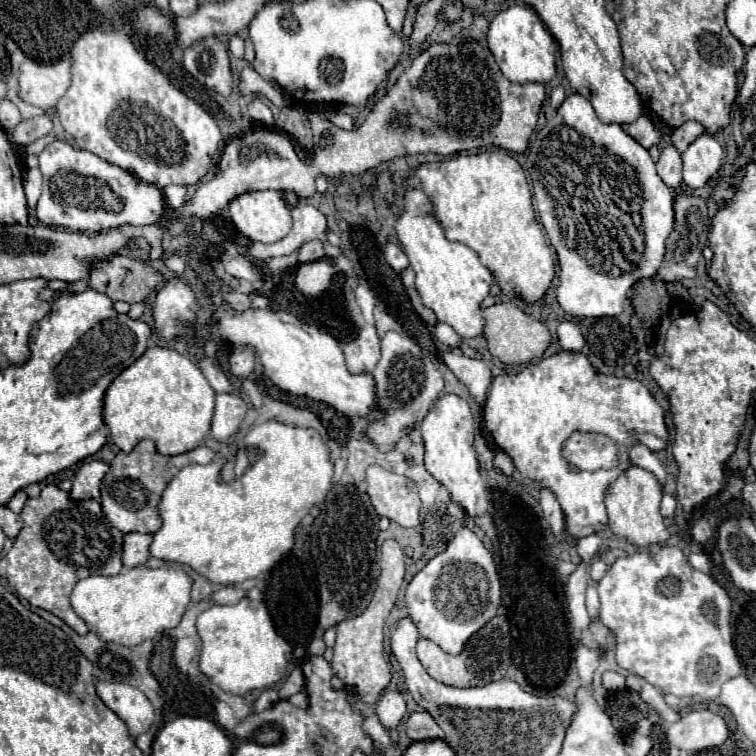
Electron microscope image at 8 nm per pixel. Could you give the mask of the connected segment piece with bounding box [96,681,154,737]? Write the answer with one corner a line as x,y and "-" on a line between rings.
96,681
96,689
106,707
128,725
132,737
138,737
150,729
154,709
140,689
118,681

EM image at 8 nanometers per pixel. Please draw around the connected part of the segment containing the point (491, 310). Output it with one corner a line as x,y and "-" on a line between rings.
496,303
492,307
486,307
482,315
486,317
484,335
488,341
488,351
504,363
530,363
534,359
540,359
554,339
542,321
526,315
514,303

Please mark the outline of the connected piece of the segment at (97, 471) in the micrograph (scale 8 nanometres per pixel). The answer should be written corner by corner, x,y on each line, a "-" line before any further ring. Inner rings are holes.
104,461
84,463
74,477
70,497
72,499
100,499
100,485
108,469
110,467

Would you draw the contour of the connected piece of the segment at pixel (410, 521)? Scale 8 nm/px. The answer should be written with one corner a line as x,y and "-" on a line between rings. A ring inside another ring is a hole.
378,465
366,471
368,495
380,517
388,517
402,527
416,527
420,523
420,497
416,485

